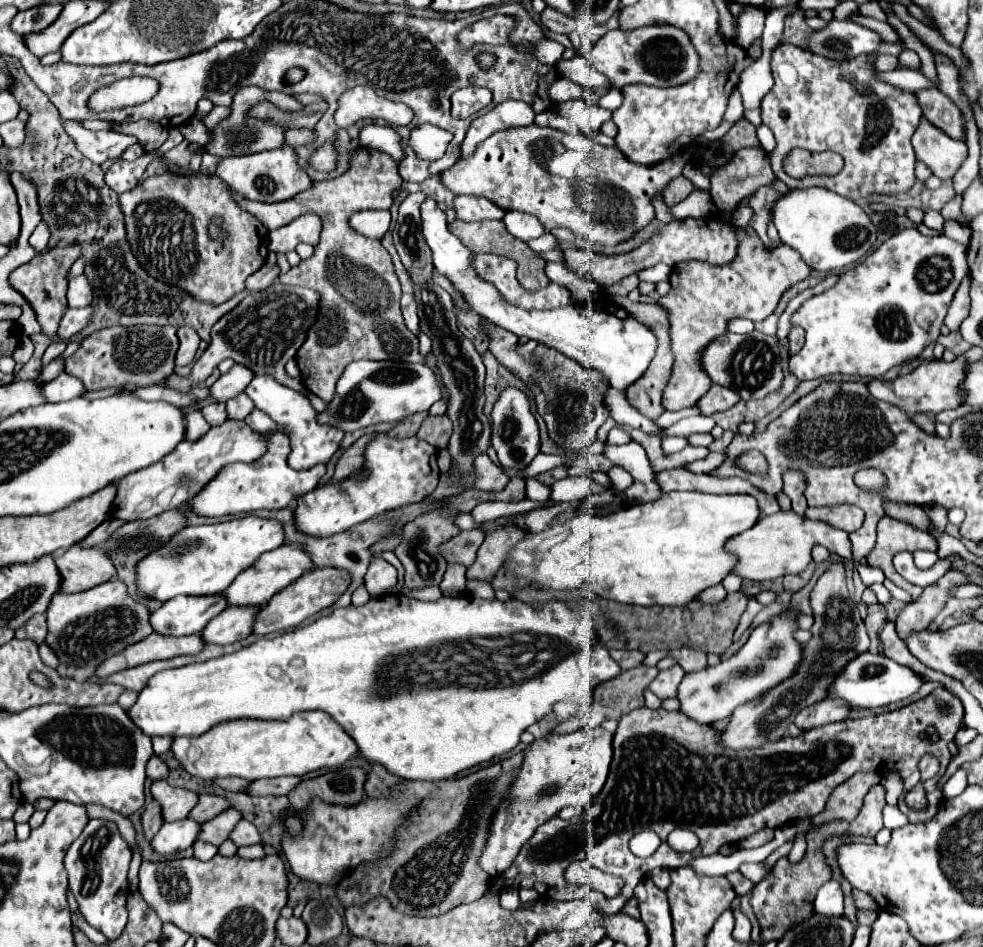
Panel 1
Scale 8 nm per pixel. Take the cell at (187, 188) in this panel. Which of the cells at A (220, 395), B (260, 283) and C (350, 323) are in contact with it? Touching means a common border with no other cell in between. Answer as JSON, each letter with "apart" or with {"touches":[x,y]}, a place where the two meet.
{"A":"apart","B":{"touches":[250,275]},"C":{"touches":[249,212]}}

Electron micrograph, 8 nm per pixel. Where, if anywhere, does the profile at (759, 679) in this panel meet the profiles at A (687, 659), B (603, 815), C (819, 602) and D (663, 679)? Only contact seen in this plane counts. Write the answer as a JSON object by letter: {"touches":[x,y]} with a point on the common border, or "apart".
{"A":{"touches":[697,670]},"B":{"touches":[694,719]},"C":{"touches":[773,686]},"D":{"touches":[679,684]}}

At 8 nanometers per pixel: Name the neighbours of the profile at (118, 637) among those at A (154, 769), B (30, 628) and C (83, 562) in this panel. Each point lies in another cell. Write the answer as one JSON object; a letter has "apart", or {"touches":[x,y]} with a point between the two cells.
{"A":"apart","B":{"touches":[46,626]},"C":{"touches":[86,589]}}

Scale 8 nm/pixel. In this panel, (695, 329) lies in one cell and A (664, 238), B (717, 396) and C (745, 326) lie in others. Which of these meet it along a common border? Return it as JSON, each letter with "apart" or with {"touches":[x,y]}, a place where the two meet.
{"A":{"touches":[711,262]},"B":{"touches":[704,393]},"C":{"touches":[740,318]}}

